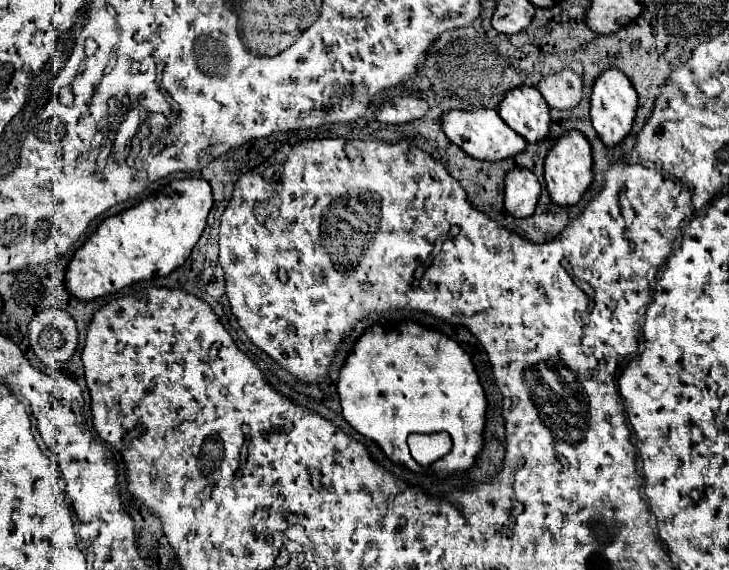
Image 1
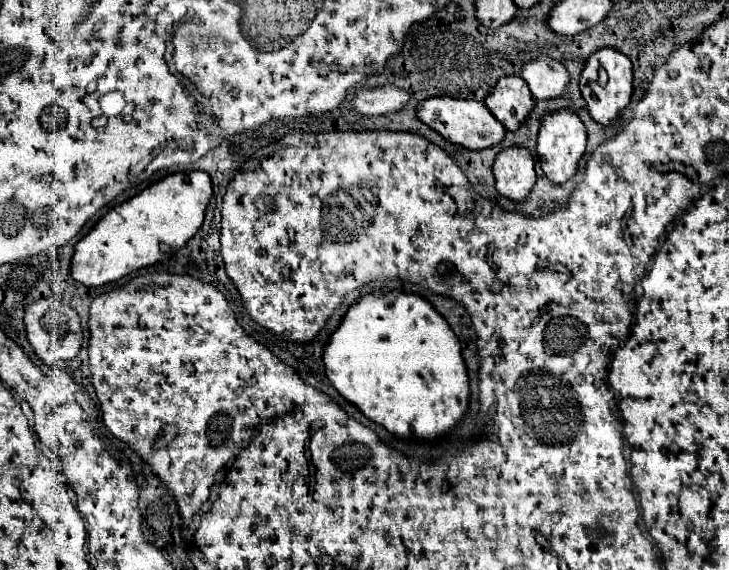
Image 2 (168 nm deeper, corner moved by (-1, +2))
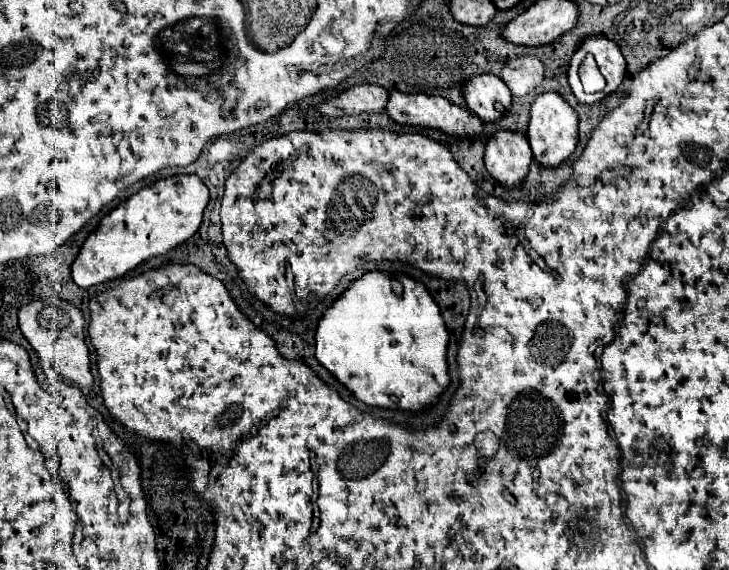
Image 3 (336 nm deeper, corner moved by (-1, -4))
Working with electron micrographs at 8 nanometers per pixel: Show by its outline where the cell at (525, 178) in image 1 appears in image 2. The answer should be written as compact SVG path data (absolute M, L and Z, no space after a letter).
M526 146L502 148L492 170L496 178L496 190L510 200L524 200L536 182L534 158Z

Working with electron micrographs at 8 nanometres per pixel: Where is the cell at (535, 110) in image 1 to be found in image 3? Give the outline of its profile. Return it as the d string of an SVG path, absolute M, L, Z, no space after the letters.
M476 76L466 84L466 104L476 112L486 124L500 120L500 106L504 110L512 108L512 92L498 76Z

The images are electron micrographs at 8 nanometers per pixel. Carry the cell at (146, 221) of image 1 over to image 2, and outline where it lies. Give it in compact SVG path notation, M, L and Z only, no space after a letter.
M202 170L186 174L178 172L154 182L138 196L112 208L76 244L76 252L72 256L72 278L88 288L96 288L164 260L162 254L180 250L198 232L210 198L212 182Z

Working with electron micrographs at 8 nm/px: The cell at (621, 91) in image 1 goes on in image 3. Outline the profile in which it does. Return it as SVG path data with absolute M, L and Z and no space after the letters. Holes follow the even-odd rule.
M602 36L586 38L582 42L582 46L578 48L578 52L572 56L570 70L568 70L568 82L572 86L572 92L582 104L600 104L602 100L606 100L610 94L614 94L618 90L624 76L626 76L626 60L624 60L620 48L612 40L602 38ZM586 54L594 54L596 64L606 78L606 88L596 94L586 94L582 88L582 82L580 82L578 70L580 70L580 64L584 62Z

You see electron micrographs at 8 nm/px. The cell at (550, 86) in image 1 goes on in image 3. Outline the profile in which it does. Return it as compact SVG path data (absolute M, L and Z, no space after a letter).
M520 56L510 60L502 70L502 80L512 96L528 96L546 78L546 66L534 56Z

